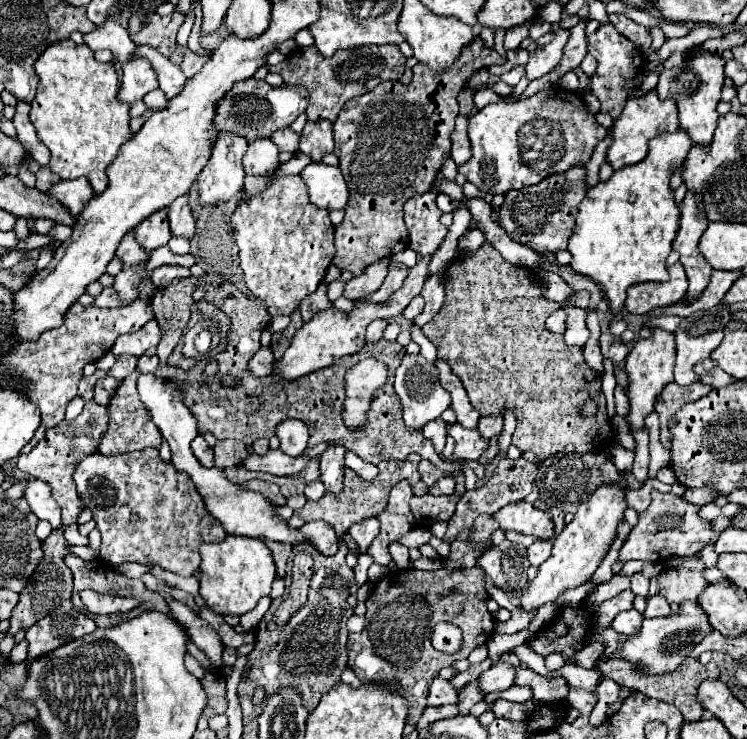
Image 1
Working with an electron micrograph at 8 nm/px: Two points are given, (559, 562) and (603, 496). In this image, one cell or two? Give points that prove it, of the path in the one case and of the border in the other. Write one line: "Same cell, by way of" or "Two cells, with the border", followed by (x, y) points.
Same cell, by way of (561, 567)

